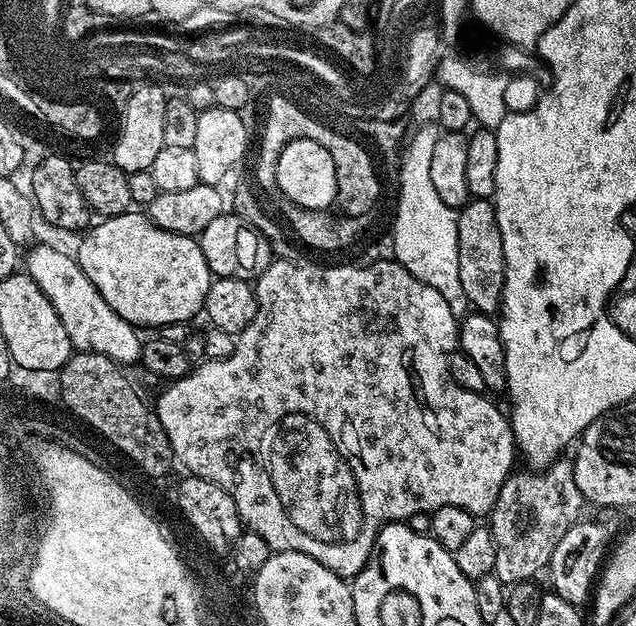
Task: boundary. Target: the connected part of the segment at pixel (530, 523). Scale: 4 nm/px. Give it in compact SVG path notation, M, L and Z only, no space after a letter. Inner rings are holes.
M559 457L549 467L523 470L509 475L490 512L490 526L494 533L494 573L506 585L535 580L536 574L547 568L550 557L554 557L554 548L558 541L562 541L566 529L578 522L580 510L586 507L584 494L578 489L578 481L574 481L571 458Z

